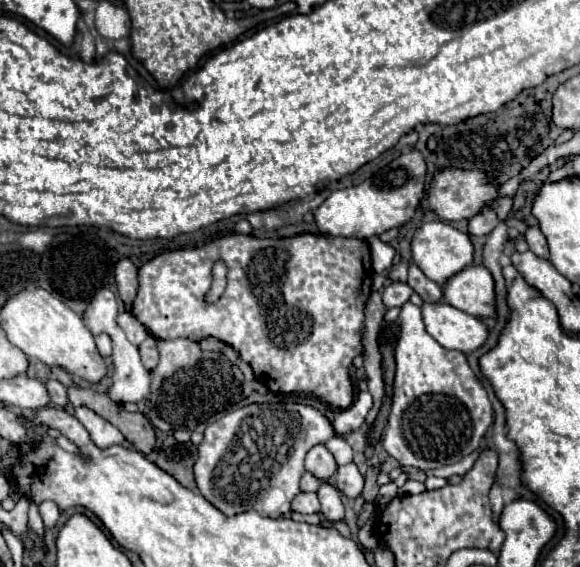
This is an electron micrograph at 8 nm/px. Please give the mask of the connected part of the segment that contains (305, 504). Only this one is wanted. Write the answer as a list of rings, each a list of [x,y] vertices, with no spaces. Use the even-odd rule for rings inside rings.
[[[297,494],[295,500],[291,502],[291,510],[293,512],[301,512],[301,514],[317,514],[319,512],[319,500],[317,494]]]

